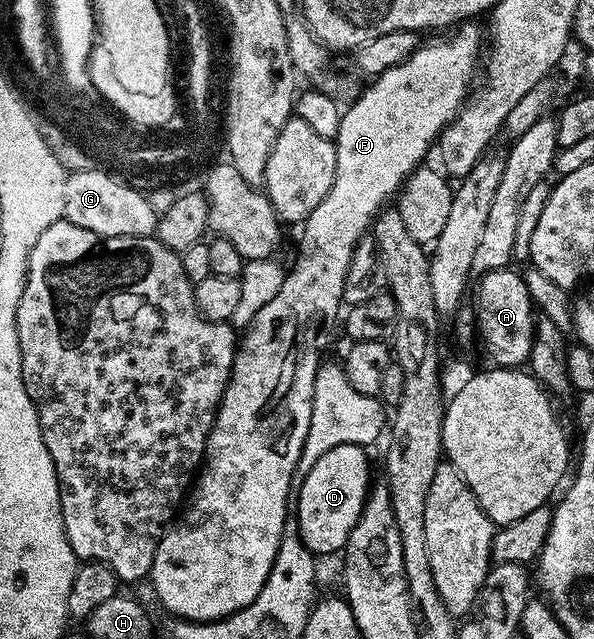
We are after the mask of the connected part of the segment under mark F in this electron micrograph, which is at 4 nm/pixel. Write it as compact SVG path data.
M473 23L461 25L457 31L458 34L446 44L436 44L434 46L419 47L414 55L406 62L403 67L404 74L401 72L385 72L377 75L371 82L369 90L364 91L360 98L352 107L343 111L341 124L338 127L338 133L334 139L335 152L337 154L336 174L330 192L312 210L312 214L307 216L304 221L306 229L302 232L302 249L298 252L298 257L294 260L294 265L289 265L284 282L276 294L268 303L261 305L254 316L254 321L250 324L250 329L246 332L246 337L239 339L236 344L234 354L234 365L230 371L230 381L222 395L222 404L218 408L218 416L214 419L214 425L210 431L210 436L206 440L206 455L200 465L200 471L193 481L192 487L188 492L188 499L181 509L180 515L167 527L162 541L158 544L156 558L152 562L149 583L154 583L154 592L158 595L158 600L171 612L172 617L181 618L183 621L211 621L220 620L232 613L248 606L258 594L261 587L264 586L265 579L268 578L269 571L272 569L273 560L277 556L277 548L280 546L281 531L284 530L287 505L292 500L292 485L294 480L294 467L297 469L300 464L300 450L304 446L304 438L308 438L308 422L312 422L312 390L316 382L318 366L323 359L322 347L326 344L326 327L338 316L338 307L342 304L342 291L347 291L346 271L350 265L351 254L354 252L355 241L350 240L350 216L355 216L358 220L369 221L378 215L384 207L384 203L390 196L393 197L400 189L405 179L416 169L430 144L441 135L442 129L453 120L463 105L467 97L470 85L468 86L474 66L476 56L480 48L480 34Z

